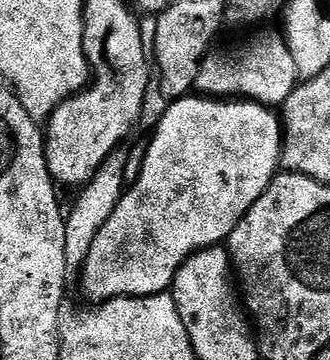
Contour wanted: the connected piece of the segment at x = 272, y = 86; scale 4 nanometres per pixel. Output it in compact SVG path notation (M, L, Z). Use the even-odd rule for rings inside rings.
M254 35L231 51L211 50L198 66L194 82L203 96L223 101L253 101L271 109L281 108L300 82L296 60L285 38L278 35Z

